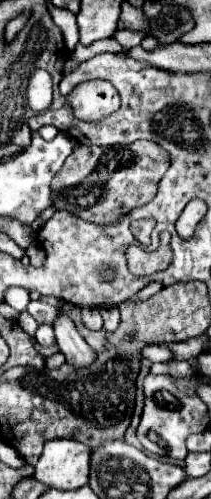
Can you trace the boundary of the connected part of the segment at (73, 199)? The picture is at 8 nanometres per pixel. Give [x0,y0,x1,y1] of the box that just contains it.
[51,140,169,226]

